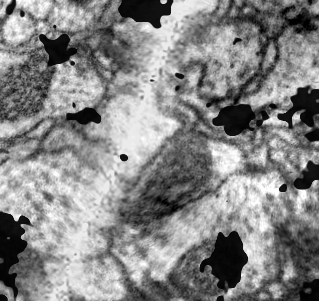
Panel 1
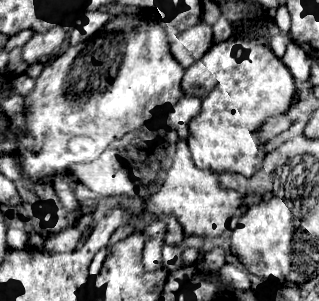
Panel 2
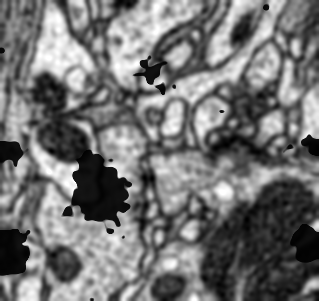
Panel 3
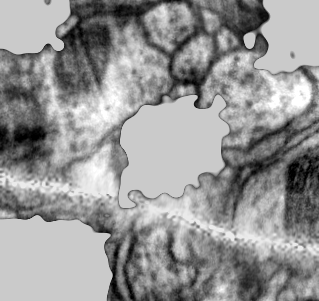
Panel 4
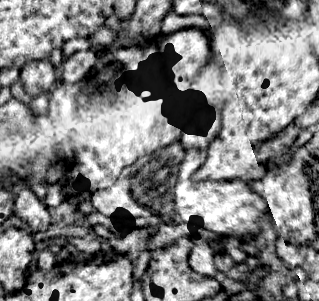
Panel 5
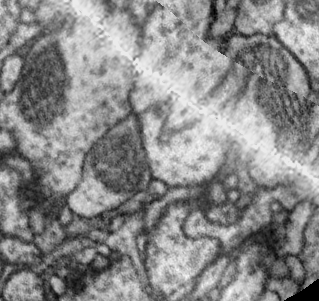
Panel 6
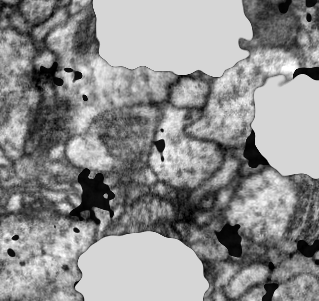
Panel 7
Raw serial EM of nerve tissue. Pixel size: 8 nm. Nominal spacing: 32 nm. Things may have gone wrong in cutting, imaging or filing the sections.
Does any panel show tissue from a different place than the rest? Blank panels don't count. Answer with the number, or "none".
3

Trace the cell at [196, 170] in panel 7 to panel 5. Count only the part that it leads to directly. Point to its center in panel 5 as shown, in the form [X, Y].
[221, 208]

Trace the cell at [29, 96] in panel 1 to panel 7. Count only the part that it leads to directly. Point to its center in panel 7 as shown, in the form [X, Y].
[318, 188]

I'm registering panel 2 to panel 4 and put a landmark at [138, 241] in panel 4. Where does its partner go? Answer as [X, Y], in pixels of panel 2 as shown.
[112, 252]

